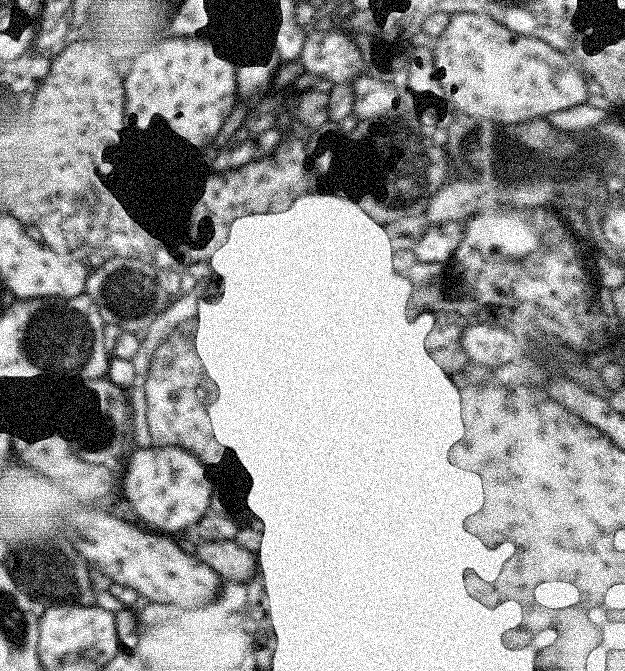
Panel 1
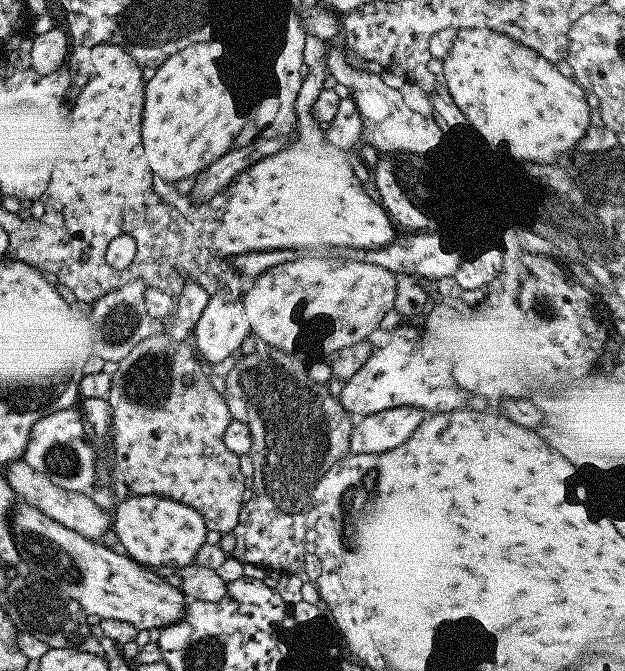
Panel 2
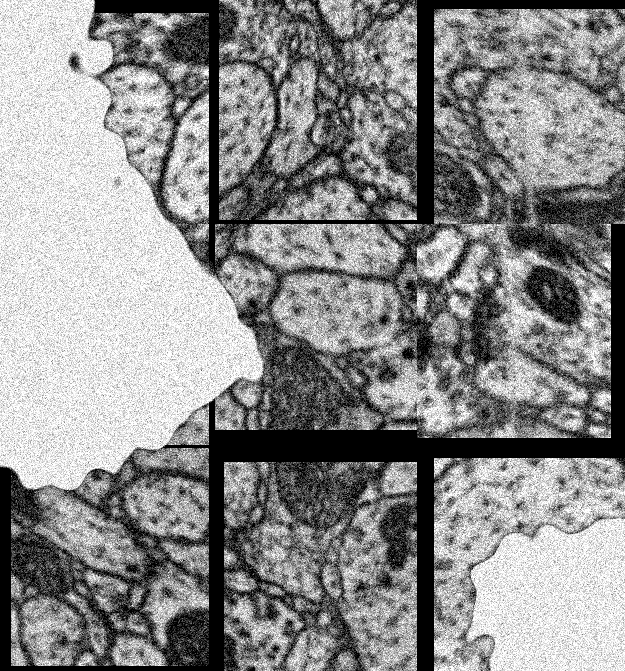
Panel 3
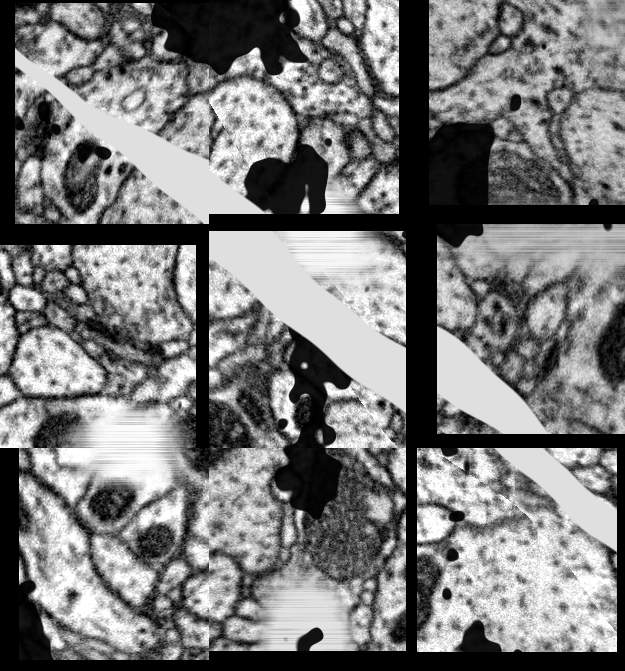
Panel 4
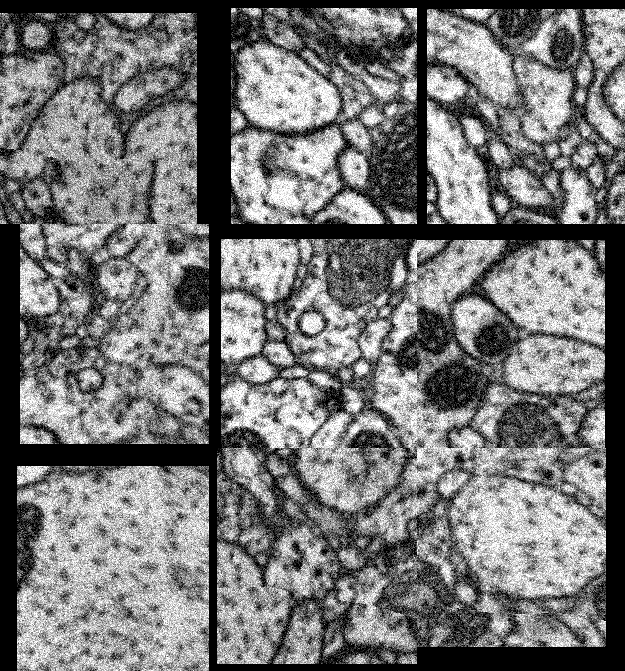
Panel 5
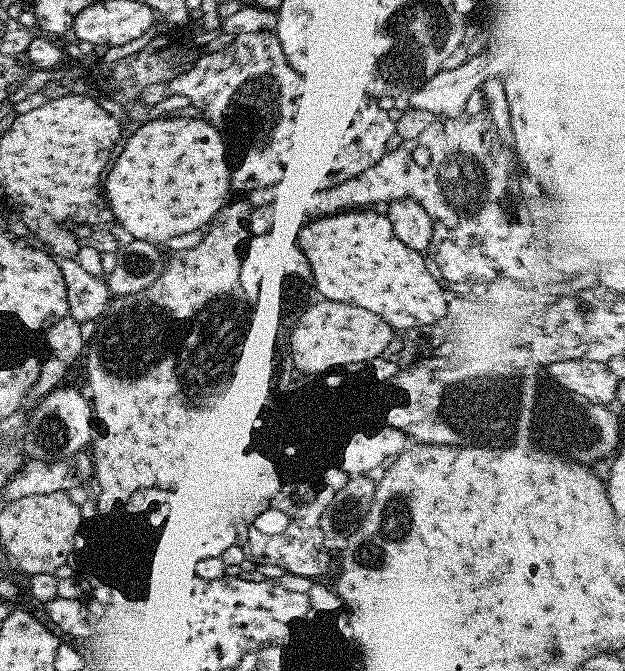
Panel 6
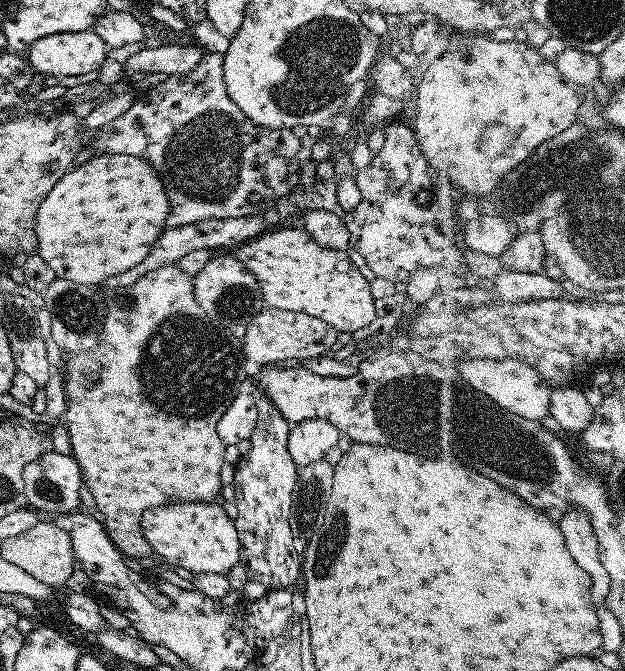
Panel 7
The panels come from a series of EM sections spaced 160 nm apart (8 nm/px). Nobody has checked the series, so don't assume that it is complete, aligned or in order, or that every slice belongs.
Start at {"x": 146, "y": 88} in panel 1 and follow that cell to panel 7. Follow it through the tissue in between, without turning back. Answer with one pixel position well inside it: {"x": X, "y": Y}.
{"x": 103, "y": 210}

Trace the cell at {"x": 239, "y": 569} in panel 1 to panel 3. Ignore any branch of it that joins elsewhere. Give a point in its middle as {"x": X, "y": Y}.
{"x": 198, "y": 561}

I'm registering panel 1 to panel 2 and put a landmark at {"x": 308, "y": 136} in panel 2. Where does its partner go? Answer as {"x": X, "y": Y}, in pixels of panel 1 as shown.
{"x": 278, "y": 149}

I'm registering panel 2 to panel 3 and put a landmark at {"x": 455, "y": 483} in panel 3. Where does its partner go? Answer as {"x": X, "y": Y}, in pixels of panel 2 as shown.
{"x": 411, "y": 452}

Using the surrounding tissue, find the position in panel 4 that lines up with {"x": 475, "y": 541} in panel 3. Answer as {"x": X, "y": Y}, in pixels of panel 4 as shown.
{"x": 489, "y": 606}

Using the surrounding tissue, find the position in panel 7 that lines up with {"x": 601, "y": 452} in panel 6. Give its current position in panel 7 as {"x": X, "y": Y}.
{"x": 543, "y": 478}

